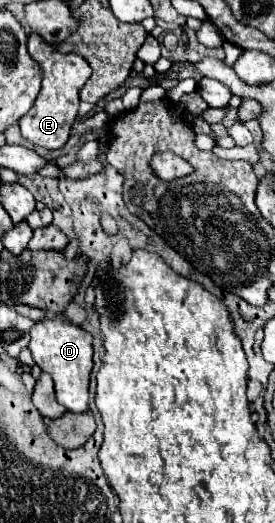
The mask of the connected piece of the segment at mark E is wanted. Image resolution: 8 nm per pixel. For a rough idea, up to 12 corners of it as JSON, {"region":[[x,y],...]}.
{"region":[[34,32],[28,52],[42,90],[20,118],[28,142],[58,150],[92,76],[82,56],[62,54]]}

